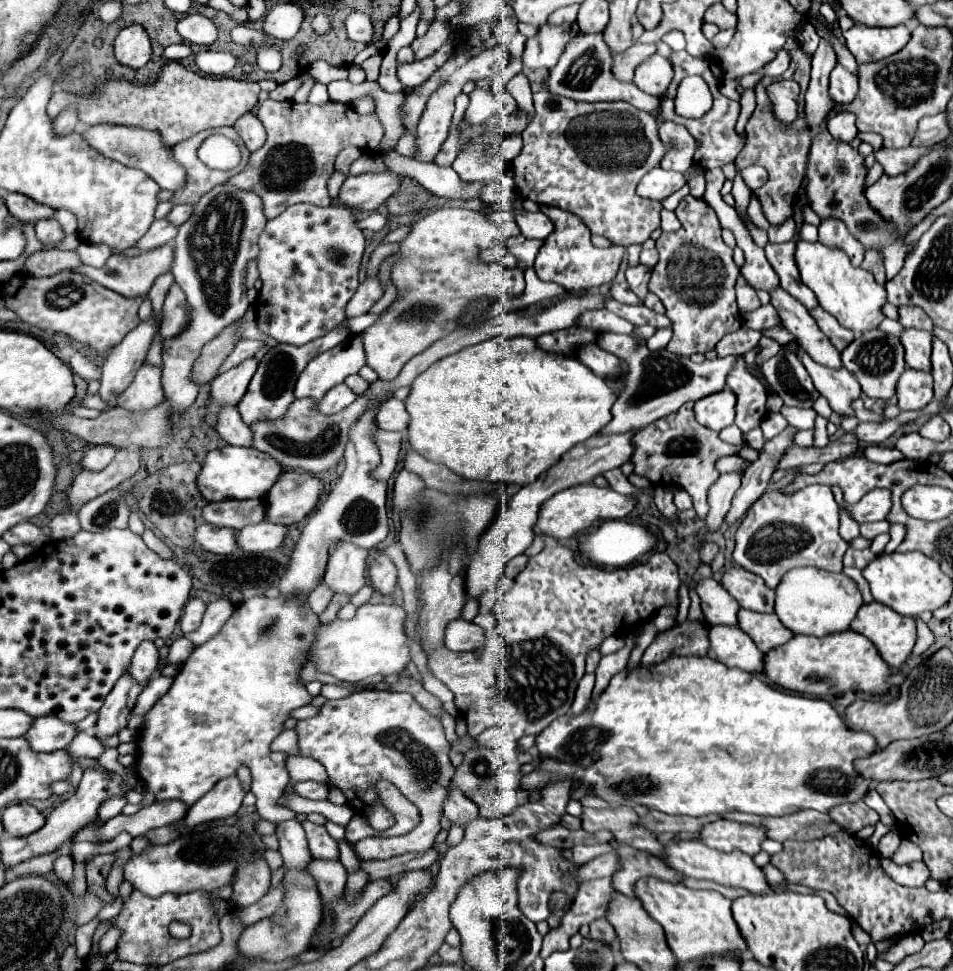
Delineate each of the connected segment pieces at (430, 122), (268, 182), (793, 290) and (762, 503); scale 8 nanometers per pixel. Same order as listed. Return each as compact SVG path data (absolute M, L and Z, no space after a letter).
M446 80L428 99L416 128L416 160L432 162L440 146L448 138L454 114L454 98L462 84Z
M272 98L258 102L256 116L268 132L268 140L262 148L252 152L248 166L232 176L228 184L238 190L254 192L264 202L264 214L268 220L282 214L288 206L308 202L314 206L330 206L326 182L334 172L334 160L346 146L356 146L364 152L374 152L384 136L384 126L376 112L358 114L352 106L326 102L314 106L310 102L276 102Z
M784 242L784 244L768 244L766 248L766 256L774 268L774 272L780 278L780 286L794 296L798 302L802 302L808 310L816 308L816 296L812 296L812 290L808 286L802 284L800 274L798 274L798 266L794 260L794 248L796 242Z
M812 484L792 494L784 494L780 490L764 492L746 512L738 530L736 530L736 546L732 558L736 564L764 578L766 586L776 588L782 576L796 566L816 566L828 572L842 572L842 558L848 548L846 540L838 534L838 504L830 492L830 486Z

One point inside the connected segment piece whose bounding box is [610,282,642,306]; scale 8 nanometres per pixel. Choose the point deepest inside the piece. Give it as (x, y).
(621, 292)

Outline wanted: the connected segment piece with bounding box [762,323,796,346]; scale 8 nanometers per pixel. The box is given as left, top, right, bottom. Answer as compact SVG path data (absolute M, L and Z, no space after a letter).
M781 323L775 325L770 329L762 331L763 336L776 340L781 346L784 346L790 341L795 341L794 335L790 334Z

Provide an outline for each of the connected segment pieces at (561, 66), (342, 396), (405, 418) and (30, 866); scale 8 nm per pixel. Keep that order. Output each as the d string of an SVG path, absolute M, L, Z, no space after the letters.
M578 32L564 48L558 64L548 72L546 80L542 82L542 88L550 94L572 98L572 100L626 100L632 106L646 110L654 116L660 114L660 104L662 100L656 96L648 96L642 90L636 88L636 84L626 84L618 80L612 74L612 54L608 52L606 42L602 40L602 32L598 34L584 34Z
M338 384L334 386L326 396L324 396L324 402L320 402L318 410L322 414L338 414L340 410L344 410L346 406L350 406L352 402L356 400L356 394L346 386L346 384Z
M388 398L386 402L382 402L378 406L378 414L376 414L376 422L380 428L386 430L394 430L394 432L404 432L408 428L410 416L406 412L406 406L402 400L398 398Z
M40 856L40 858L32 858L28 862L20 862L18 866L12 868L14 874L18 876L26 876L26 874L46 874L52 870L56 856Z

